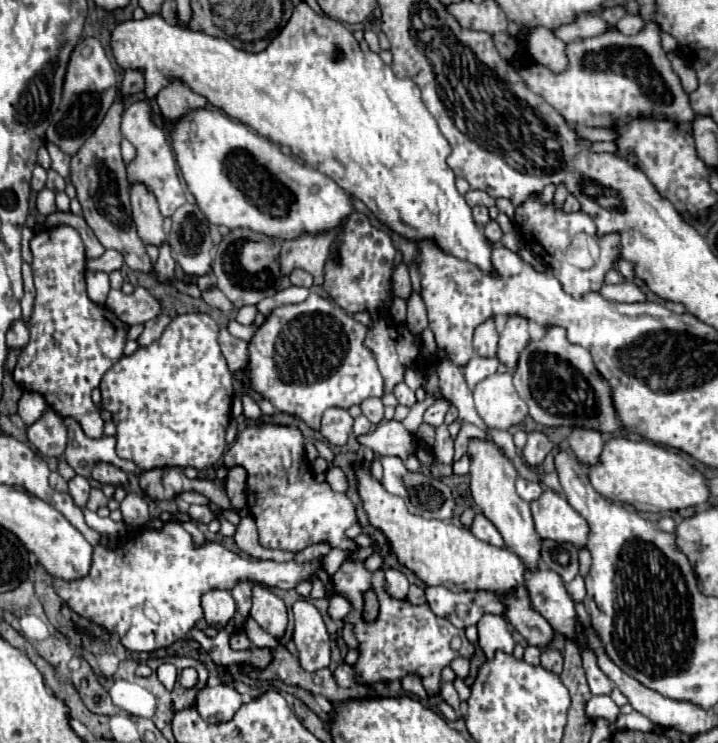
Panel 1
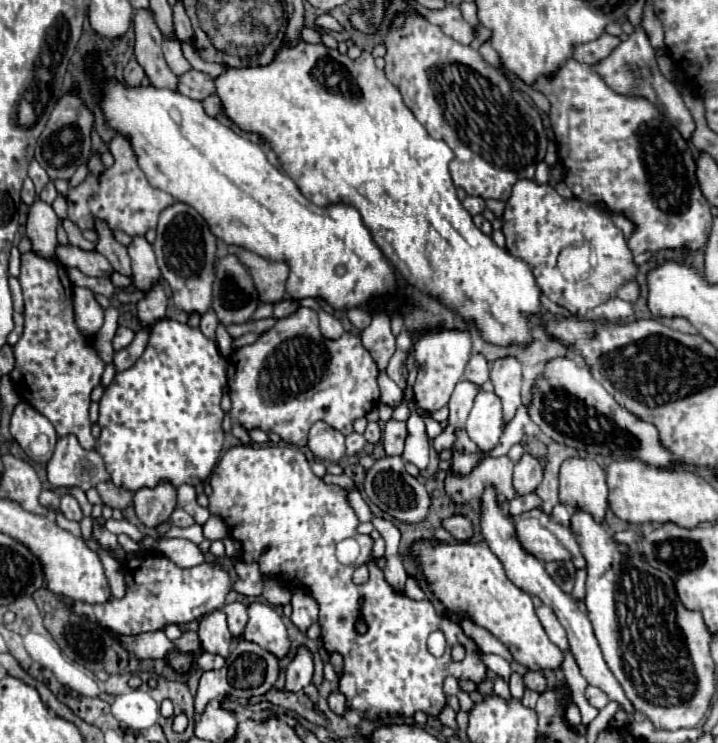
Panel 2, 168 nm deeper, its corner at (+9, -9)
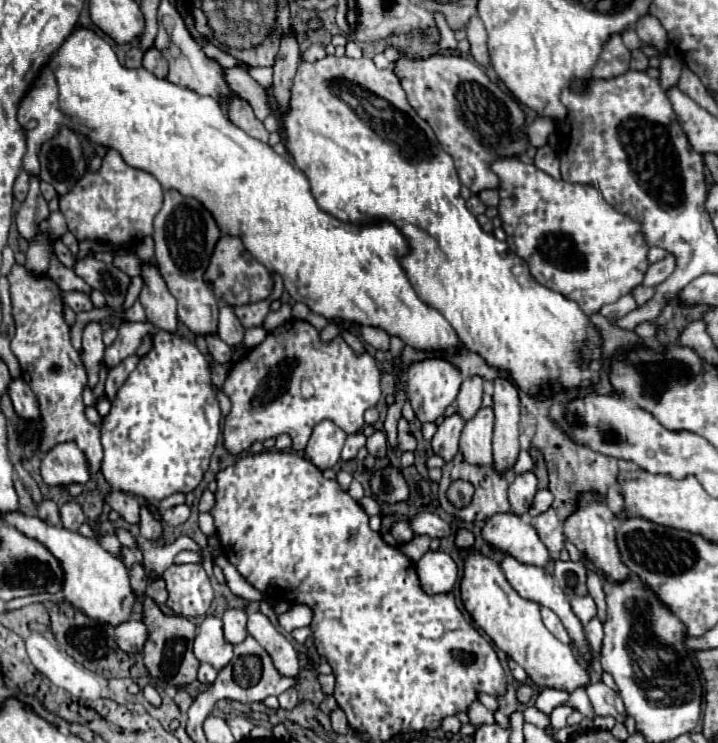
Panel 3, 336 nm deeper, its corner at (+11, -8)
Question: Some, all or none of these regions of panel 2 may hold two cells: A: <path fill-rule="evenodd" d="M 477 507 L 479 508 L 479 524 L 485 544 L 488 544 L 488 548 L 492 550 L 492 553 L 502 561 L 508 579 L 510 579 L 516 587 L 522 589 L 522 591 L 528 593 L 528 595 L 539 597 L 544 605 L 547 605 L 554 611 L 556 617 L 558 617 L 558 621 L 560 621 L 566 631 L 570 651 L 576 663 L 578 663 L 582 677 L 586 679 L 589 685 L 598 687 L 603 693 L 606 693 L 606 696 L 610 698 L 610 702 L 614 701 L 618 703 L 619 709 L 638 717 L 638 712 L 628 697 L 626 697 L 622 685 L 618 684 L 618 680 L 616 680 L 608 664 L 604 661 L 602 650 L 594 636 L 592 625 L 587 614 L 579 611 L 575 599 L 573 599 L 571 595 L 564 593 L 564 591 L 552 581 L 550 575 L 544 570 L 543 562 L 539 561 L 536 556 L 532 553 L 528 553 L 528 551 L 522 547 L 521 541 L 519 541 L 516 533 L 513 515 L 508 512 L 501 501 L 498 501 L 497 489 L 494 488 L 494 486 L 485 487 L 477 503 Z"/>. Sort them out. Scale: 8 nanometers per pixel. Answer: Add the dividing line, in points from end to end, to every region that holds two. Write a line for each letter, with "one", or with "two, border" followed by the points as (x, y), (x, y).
A: one

